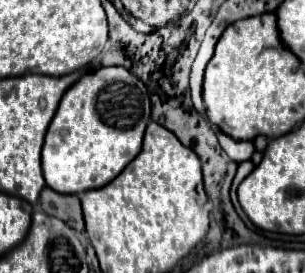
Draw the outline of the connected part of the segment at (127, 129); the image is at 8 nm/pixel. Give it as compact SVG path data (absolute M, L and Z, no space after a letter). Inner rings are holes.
M99 67L95 71L89 71L65 91L59 109L47 129L41 157L43 177L47 185L59 193L73 193L73 195L107 185L139 155L143 133L147 129L149 119L151 119L151 101L147 87L131 71L127 71L125 67Z

